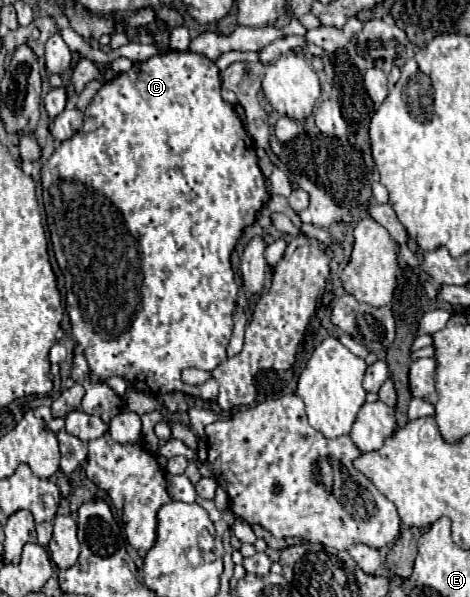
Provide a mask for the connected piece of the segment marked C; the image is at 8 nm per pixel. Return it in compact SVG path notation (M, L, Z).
M165 51L145 63L133 65L133 69L127 73L119 73L113 81L105 83L91 99L89 107L85 109L85 123L81 131L77 131L77 135L73 135L71 139L61 141L51 159L43 165L41 185L53 251L59 269L65 275L65 305L73 327L73 339L83 347L83 353L91 367L91 377L107 379L111 375L121 375L131 385L137 385L137 391L145 391L151 395L157 395L157 391L183 391L203 401L215 401L219 387L213 377L201 385L187 385L181 379L181 371L187 367L213 371L227 359L225 349L231 339L233 309L239 289L234 272L231 271L229 257L243 229L255 221L259 209L265 203L265 197L269 197L265 189L265 177L257 165L255 143L245 131L233 105L221 97L221 79L217 65L203 55L193 55L191 51Z

